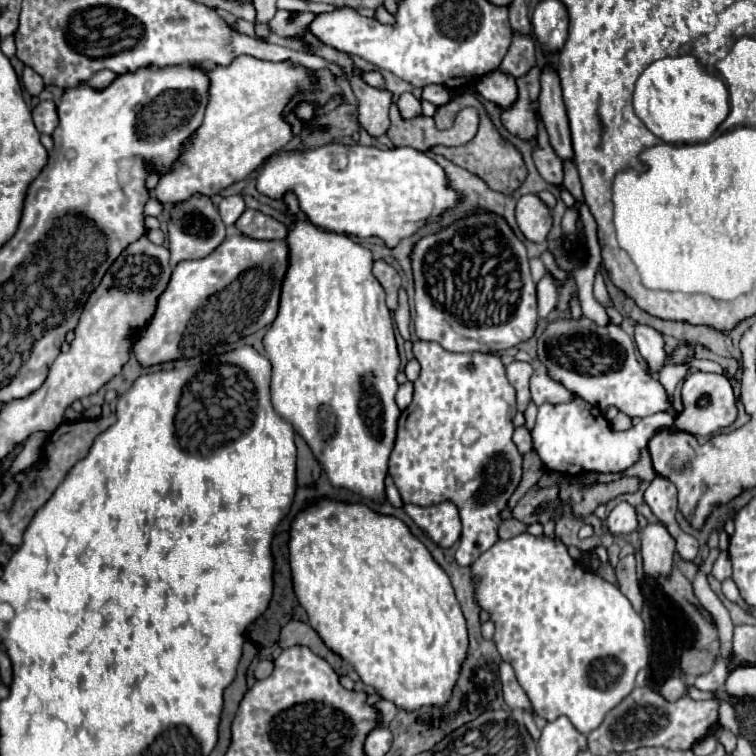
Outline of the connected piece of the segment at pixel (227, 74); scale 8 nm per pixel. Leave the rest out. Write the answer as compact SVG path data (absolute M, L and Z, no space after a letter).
M237 56L229 66L203 66L201 70L209 78L209 100L205 108L203 124L183 142L181 154L171 166L171 170L163 176L159 176L159 184L153 190L153 196L161 204L177 204L187 200L191 194L207 194L215 196L229 188L235 182L241 182L247 178L257 166L263 164L265 158L287 146L287 142L293 138L291 124L285 122L283 110L285 106L297 96L305 92L317 92L317 78L309 74L309 70L301 64L291 64L287 60L283 62L271 62L271 60L259 60L253 56Z

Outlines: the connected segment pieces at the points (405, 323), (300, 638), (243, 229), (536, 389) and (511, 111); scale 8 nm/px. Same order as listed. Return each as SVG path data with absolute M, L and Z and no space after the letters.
M399 290L399 306L393 312L393 318L397 322L397 328L405 340L409 340L409 304L407 304L407 292Z
M291 620L289 624L285 624L283 630L281 630L281 638L279 638L279 646L281 648L291 648L295 644L301 644L301 646L311 648L313 654L317 654L323 660L327 660L333 670L339 670L341 668L341 662L343 660L337 654L333 654L331 650L327 650L327 646L319 638L319 634L315 634L315 630L311 630L309 624L299 622L299 620Z
M245 210L235 226L241 234L259 238L259 240L283 240L289 234L289 230L283 222L263 214L259 210Z
M537 364L535 372L531 376L531 398L537 406L541 406L545 402L549 402L549 404L571 402L575 398L575 394L569 388L565 388L561 382L553 380L543 364Z
M533 68L527 76L517 80L519 86L519 100L511 108L501 108L501 120L505 128L529 140L531 136L537 136L537 120L535 120L535 108L539 98L539 70Z

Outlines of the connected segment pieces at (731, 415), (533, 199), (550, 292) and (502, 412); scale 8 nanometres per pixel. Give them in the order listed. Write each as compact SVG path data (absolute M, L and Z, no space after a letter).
M693 372L685 378L681 396L683 396L683 412L675 418L677 430L689 432L693 436L709 436L715 434L719 428L729 426L737 418L737 398L725 374Z
M529 194L521 196L517 200L515 216L517 216L517 224L527 240L531 240L531 242L547 240L553 218L551 218L551 210L537 196L529 196Z
M546 273L537 284L537 298L539 298L539 318L547 320L549 312L555 308L557 302L557 290L549 273Z
M415 342L413 344L413 354L415 358L419 360L421 364L421 374L419 378L415 380L415 394L413 394L413 402L407 410L401 412L401 416L398 420L397 436L394 444L394 448L391 452L391 460L389 460L389 474L401 494L401 500L405 504L417 504L417 506L433 506L433 504L439 504L439 502L453 502L457 506L457 510L461 512L461 524L463 524L463 530L461 530L461 544L457 548L457 562L459 566L471 566L485 550L489 550L497 540L499 540L499 534L497 534L497 528L501 524L501 512L507 508L507 502L511 498L511 494L517 490L519 482L521 482L521 454L515 446L515 442L511 440L513 436L513 416L517 412L517 406L515 406L515 390L513 386L509 384L507 376L505 376L505 366L501 364L501 360L493 354L483 354L483 352L469 352L469 354L457 354L457 352L449 352L445 350L443 346L439 346L437 342Z

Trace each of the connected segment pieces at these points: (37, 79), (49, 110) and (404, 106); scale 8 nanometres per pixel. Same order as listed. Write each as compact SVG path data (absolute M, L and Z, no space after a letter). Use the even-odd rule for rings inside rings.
M29 66L23 70L23 86L27 88L27 92L29 92L31 96L37 96L37 94L45 88L43 78L41 78L35 70L31 70Z
M45 100L41 102L35 110L33 110L33 122L35 122L35 128L41 132L41 134L51 134L59 122L59 116L57 116L57 106L53 100Z
M405 92L405 94L399 96L397 106L399 106L401 114L411 114L411 116L421 114L421 102L413 94L409 94L409 92Z

